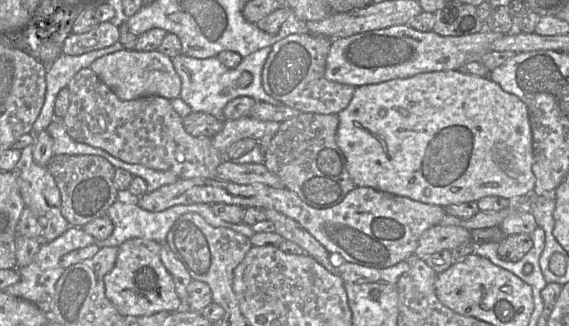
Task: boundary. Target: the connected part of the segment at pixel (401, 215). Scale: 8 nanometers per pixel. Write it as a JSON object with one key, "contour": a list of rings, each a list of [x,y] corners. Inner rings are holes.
{"contour":[[[207,178],[179,179],[173,184],[164,185],[133,200],[136,200],[137,205],[144,210],[151,212],[163,211],[174,205],[200,203],[274,209],[297,221],[330,254],[339,254],[347,262],[373,268],[387,268],[400,261],[414,258],[414,252],[423,232],[439,225],[446,214],[444,207],[366,186],[351,190],[337,205],[315,208],[287,188],[278,189],[261,183],[237,184]]]}

